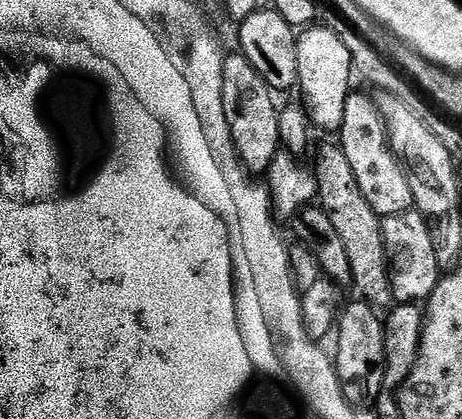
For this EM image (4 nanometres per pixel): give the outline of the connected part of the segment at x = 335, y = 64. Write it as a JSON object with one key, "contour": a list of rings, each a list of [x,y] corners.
{"contour":[[[311,25],[297,36],[298,45],[298,84],[302,89],[301,98],[304,100],[309,122],[316,128],[323,127],[326,131],[341,132],[344,121],[344,105],[352,94],[350,75],[355,70],[353,57],[348,46],[340,37],[326,25]]]}

